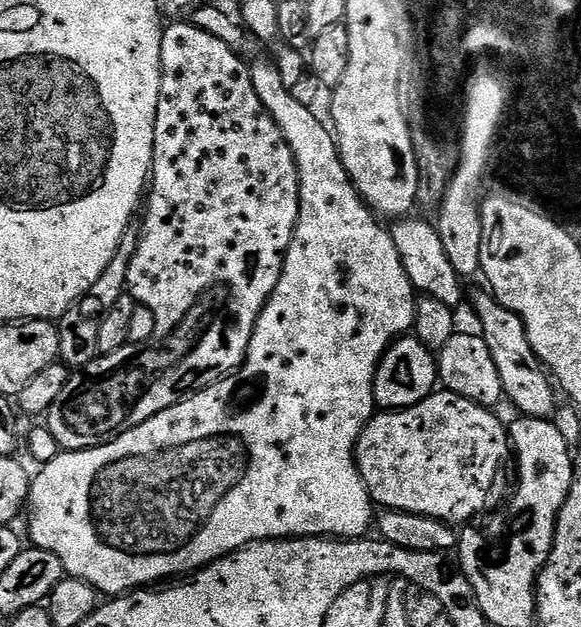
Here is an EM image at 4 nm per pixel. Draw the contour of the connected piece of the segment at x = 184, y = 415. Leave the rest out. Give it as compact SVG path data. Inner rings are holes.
M258 59L249 64L252 77L252 89L256 89L256 97L260 97L260 105L268 109L272 121L284 133L284 141L288 141L288 149L292 149L294 164L298 170L298 220L290 248L286 250L286 260L282 266L282 276L276 289L268 297L260 317L256 321L256 329L252 333L252 341L248 345L246 360L237 371L225 375L211 387L195 391L186 399L181 399L176 405L156 413L156 417L148 417L140 425L128 429L120 437L99 447L89 447L83 451L67 451L54 456L52 461L41 464L42 471L33 476L28 500L28 515L30 511L30 539L35 548L54 553L60 559L65 574L71 579L93 587L96 592L106 597L117 597L133 593L139 589L149 588L160 579L172 578L173 575L197 573L204 567L209 567L225 555L240 551L250 543L263 543L265 539L361 539L371 534L376 523L376 504L370 498L366 482L358 472L358 439L362 430L370 424L376 414L374 401L374 378L378 372L380 361L395 339L401 339L414 326L414 304L416 292L408 273L404 269L404 261L400 261L400 253L392 241L389 230L381 227L373 211L362 202L354 189L354 184L346 177L346 170L338 152L338 141L329 126L318 120L317 110L313 106L302 105L292 97L292 93L284 85L284 80L273 62L265 63Z

